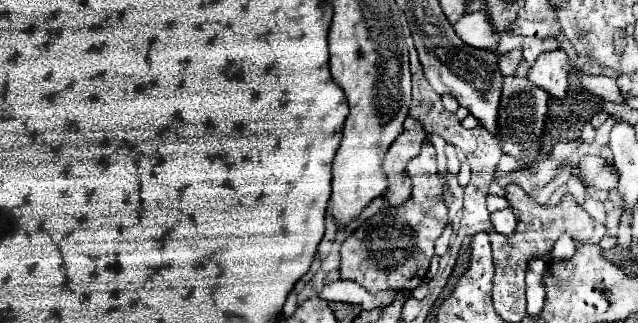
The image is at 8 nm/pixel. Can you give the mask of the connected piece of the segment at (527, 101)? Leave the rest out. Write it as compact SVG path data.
M508 75L504 77L498 115L502 151L530 163L544 161L554 143L580 137L584 123L588 123L598 109L602 109L602 99L586 91L576 77L572 77L570 81L566 97L554 99L552 95L546 95L546 91L542 91L540 87L534 87L528 79Z

